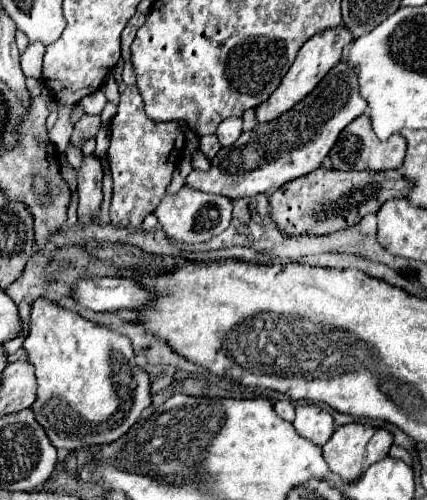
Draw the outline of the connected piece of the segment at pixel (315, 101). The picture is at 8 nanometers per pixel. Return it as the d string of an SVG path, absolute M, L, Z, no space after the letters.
M339 61L321 81L319 85L297 103L291 111L281 115L279 119L257 125L255 129L243 133L231 147L223 147L213 159L209 171L193 169L185 185L203 191L215 193L229 199L253 197L259 193L269 193L279 189L291 179L303 177L315 171L321 161L329 155L335 145L339 133L363 111L367 109L367 101L359 97L359 83L355 81L355 69L347 65L347 61Z

